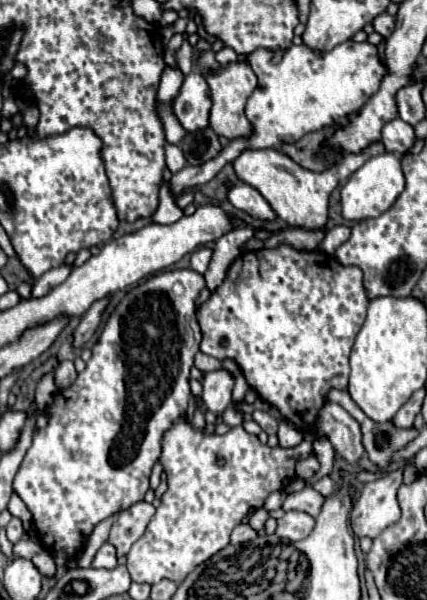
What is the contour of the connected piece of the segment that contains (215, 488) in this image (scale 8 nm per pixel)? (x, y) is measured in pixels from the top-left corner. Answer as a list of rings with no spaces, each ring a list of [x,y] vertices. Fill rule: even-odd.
[[[180,418],[162,440],[162,456],[160,462],[164,472],[168,474],[168,490],[160,498],[160,506],[152,516],[144,536],[130,548],[126,556],[126,568],[134,582],[156,584],[162,578],[174,580],[180,584],[196,566],[204,560],[220,552],[224,546],[230,544],[230,534],[234,526],[238,526],[246,514],[264,506],[268,494],[276,490],[284,490],[296,478],[296,462],[312,456],[312,442],[302,440],[298,446],[292,448],[270,448],[258,440],[258,436],[248,434],[242,426],[230,428],[224,436],[210,434],[206,436],[202,430],[194,430],[186,418]],[[216,458],[226,458],[226,466],[218,466]]]

